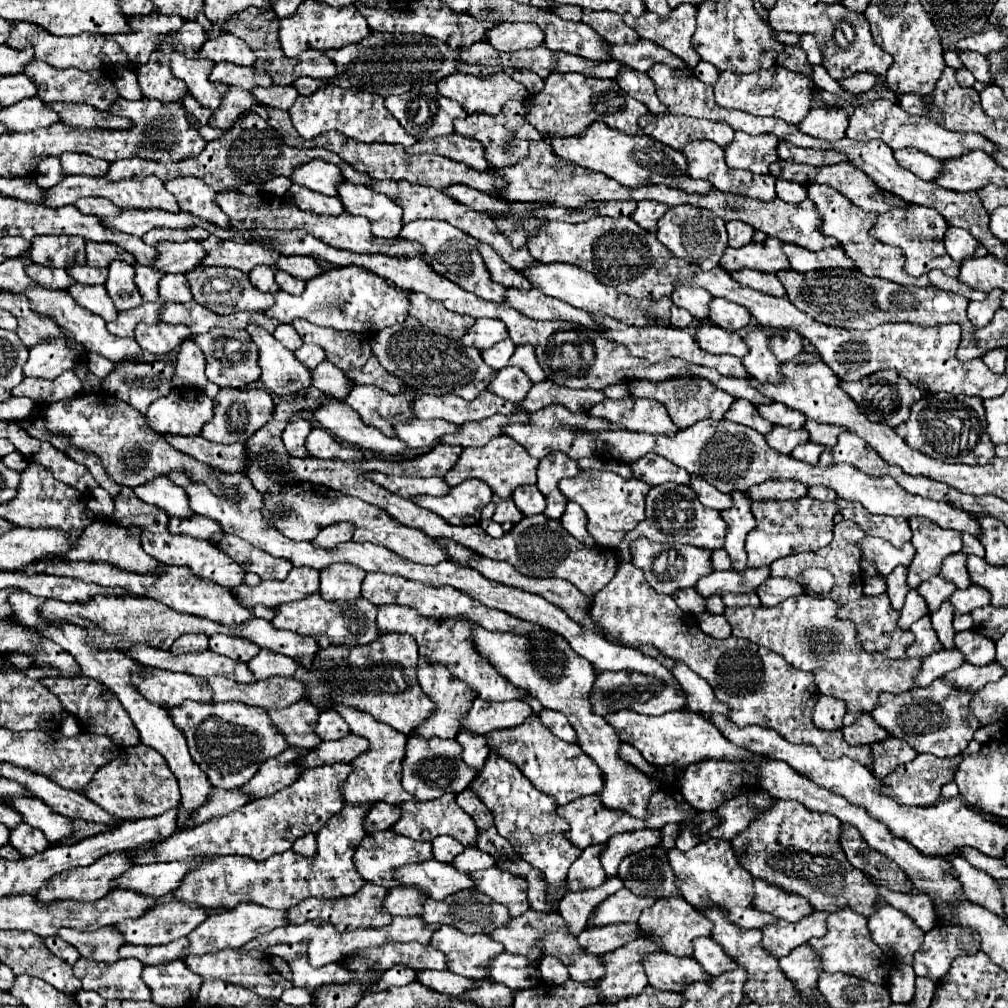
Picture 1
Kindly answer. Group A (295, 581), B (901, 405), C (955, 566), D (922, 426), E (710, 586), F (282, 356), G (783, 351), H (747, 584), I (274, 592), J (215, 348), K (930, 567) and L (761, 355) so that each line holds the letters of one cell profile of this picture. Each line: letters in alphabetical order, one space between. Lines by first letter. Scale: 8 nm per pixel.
A I
B
C
D
E H
F
G
J
K
L

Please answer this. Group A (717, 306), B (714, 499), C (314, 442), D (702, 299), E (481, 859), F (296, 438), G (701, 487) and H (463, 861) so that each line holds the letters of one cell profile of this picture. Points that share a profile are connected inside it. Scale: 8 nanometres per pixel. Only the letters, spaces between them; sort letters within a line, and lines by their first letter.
A
B G
C
D
E H
F

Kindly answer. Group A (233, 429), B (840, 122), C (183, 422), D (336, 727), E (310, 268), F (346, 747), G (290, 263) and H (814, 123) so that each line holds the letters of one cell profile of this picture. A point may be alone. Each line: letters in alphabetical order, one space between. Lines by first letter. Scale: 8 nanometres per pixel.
A
B H
C
D
E G
F

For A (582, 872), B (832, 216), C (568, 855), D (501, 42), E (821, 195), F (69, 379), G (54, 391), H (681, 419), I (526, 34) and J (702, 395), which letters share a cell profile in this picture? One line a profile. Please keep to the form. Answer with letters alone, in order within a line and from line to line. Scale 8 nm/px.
A
B E
C
D I
F G
H J

